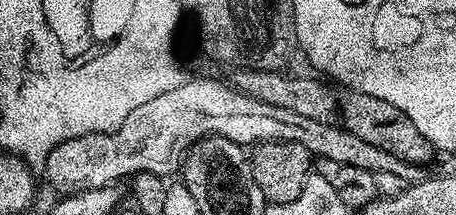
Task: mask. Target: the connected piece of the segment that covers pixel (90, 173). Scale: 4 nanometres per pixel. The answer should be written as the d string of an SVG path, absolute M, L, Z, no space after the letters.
M190 77L179 88L171 88L171 92L163 92L163 96L147 100L147 104L139 104L139 108L135 108L135 112L131 112L131 116L127 116L127 120L123 120L123 124L117 130L111 130L107 134L84 134L59 144L50 152L47 159L50 184L65 190L61 192L78 192L120 183L122 181L120 178L125 178L128 174L173 176L180 171L190 146L200 138L210 136L226 138L242 148L249 148L262 142L298 142L309 150L310 155L335 160L339 164L351 164L355 168L367 168L373 175L379 172L395 172L395 176L403 176L407 184L420 182L423 177L422 167L399 160L391 156L391 152L383 152L383 148L367 144L367 140L359 140L359 136L355 136L340 124L311 120L308 116L299 116L299 112L287 112L287 108L265 104L263 100L255 100L242 90L234 88L228 81L225 82L216 82L213 78Z

